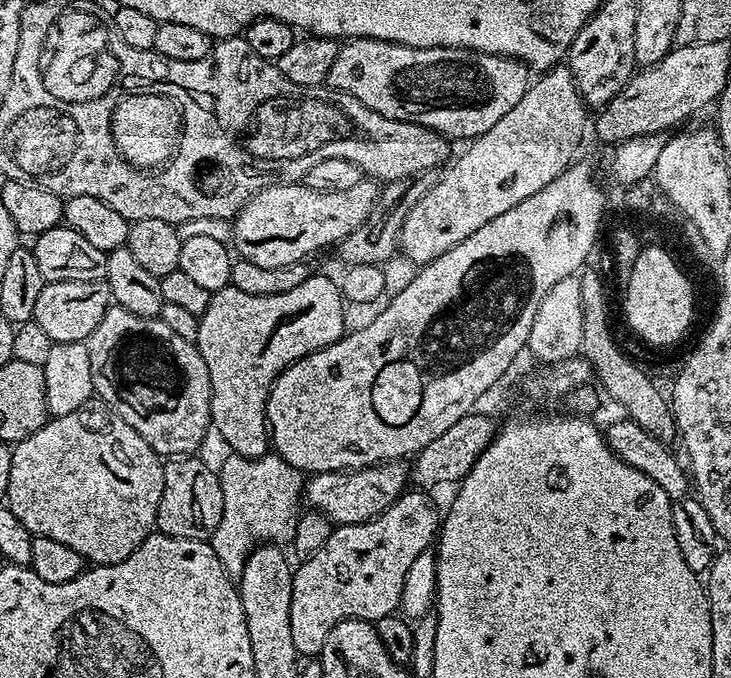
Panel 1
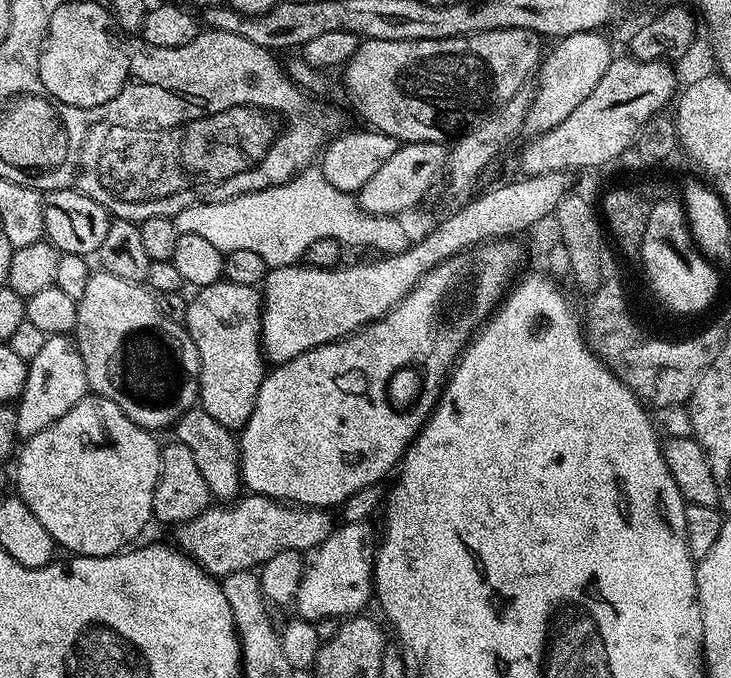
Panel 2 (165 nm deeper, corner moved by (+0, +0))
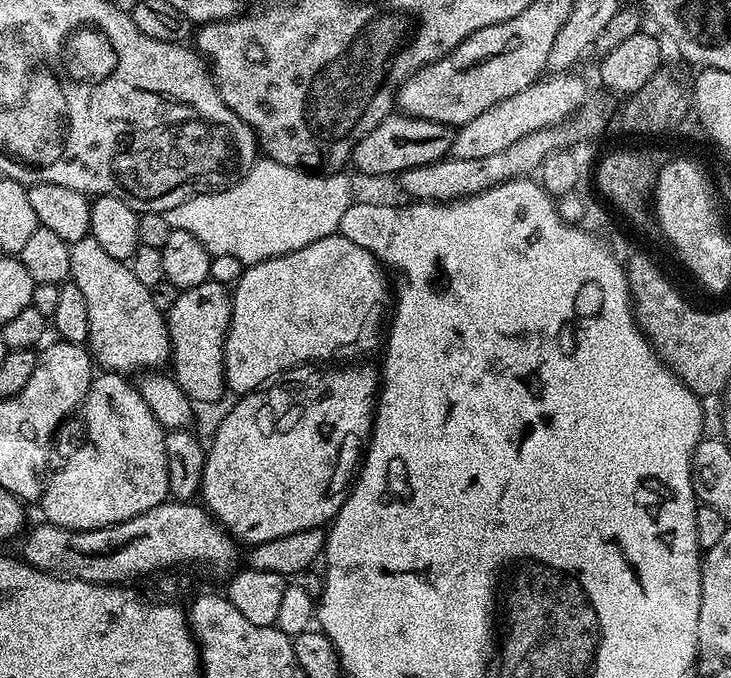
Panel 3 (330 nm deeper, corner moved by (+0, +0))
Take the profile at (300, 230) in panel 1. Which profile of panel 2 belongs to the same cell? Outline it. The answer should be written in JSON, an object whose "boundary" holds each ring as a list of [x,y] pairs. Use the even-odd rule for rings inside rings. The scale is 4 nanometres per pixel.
{"boundary":[[[418,142],[417,144],[401,143],[389,160],[362,186],[358,193],[359,207],[375,216],[399,217],[400,212],[412,208],[432,188],[432,183],[445,171],[448,163],[449,149],[444,144]]]}

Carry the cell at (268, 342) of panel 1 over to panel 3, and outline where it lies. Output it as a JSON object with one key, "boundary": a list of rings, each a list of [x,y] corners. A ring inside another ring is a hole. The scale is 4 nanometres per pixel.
{"boundary":[[[212,279],[183,289],[172,309],[166,313],[168,341],[172,343],[171,375],[197,405],[212,404],[220,395],[225,395],[224,343],[228,337],[231,313],[229,289]]]}

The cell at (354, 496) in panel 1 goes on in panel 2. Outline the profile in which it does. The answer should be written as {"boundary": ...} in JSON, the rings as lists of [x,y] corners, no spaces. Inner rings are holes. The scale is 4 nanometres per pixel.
{"boundary":[[[244,494],[227,506],[209,506],[205,512],[198,514],[198,518],[179,525],[175,529],[174,544],[205,572],[209,572],[210,575],[217,578],[223,578],[235,572],[259,569],[260,565],[270,558],[274,558],[274,554],[282,554],[282,550],[294,550],[301,554],[311,553],[319,548],[320,543],[334,530],[332,516],[331,511],[322,508],[293,506],[287,502],[272,500],[268,496]]]}

